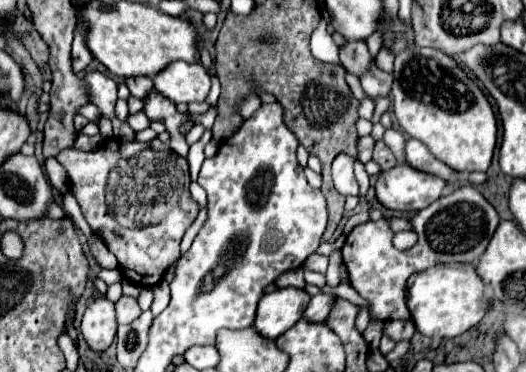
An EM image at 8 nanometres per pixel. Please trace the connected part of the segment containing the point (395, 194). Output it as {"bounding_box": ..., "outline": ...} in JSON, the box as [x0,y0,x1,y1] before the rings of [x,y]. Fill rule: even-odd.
{"bounding_box":[376,164,446,212],"outline":[[[398,164],[388,172],[380,172],[376,182],[378,200],[396,212],[418,212],[442,196],[446,180],[434,174]]]}

